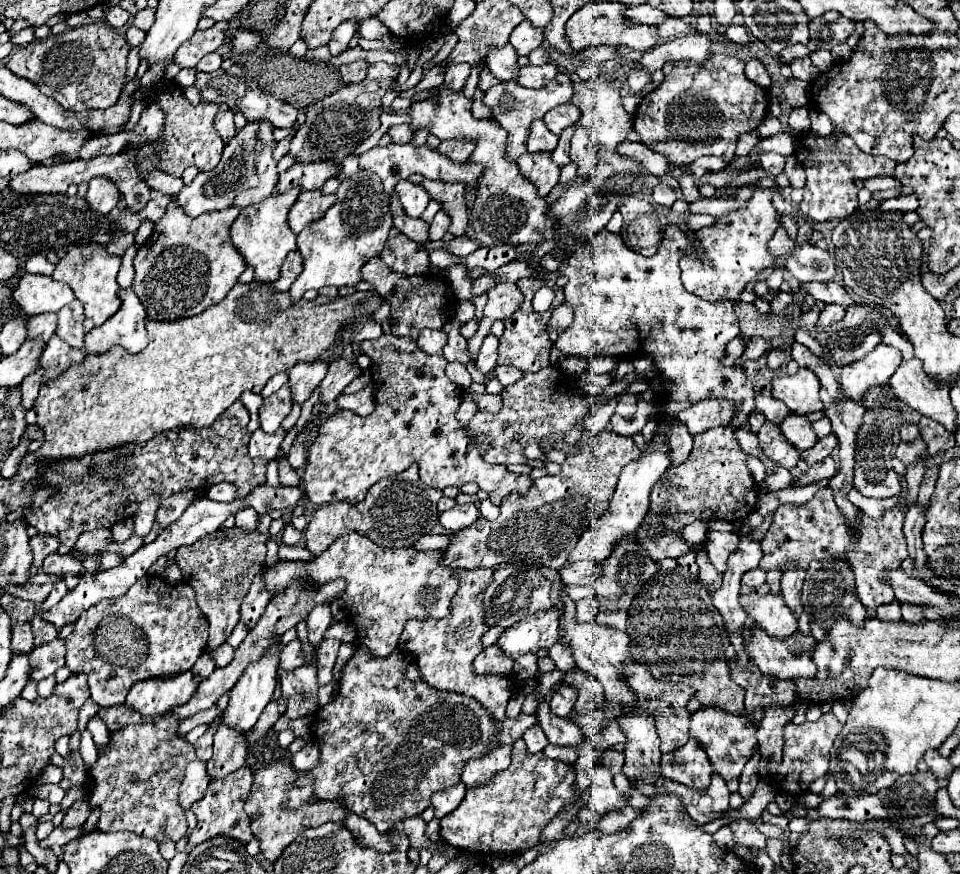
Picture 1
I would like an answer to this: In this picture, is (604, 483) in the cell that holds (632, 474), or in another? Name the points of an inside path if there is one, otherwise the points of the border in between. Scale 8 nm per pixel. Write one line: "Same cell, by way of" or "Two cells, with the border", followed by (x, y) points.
Two cells, with the border (605, 511), (608, 511), (610, 500), (617, 488), (617, 483), (623, 469), (631, 461), (641, 458), (643, 450)

